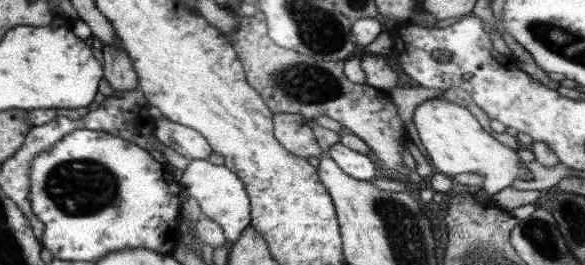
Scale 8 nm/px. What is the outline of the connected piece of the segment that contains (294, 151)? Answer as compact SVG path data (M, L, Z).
M276 113L273 122L273 138L294 156L321 158L324 154L314 141L312 122L298 114Z

